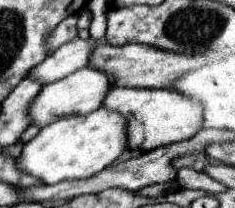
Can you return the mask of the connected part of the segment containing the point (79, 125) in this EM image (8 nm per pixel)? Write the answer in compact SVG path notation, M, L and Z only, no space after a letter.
M99 107L87 115L61 117L55 123L43 127L35 139L25 143L17 165L23 171L39 177L43 183L53 185L65 179L87 179L113 165L125 151L127 143L127 119L107 107Z

